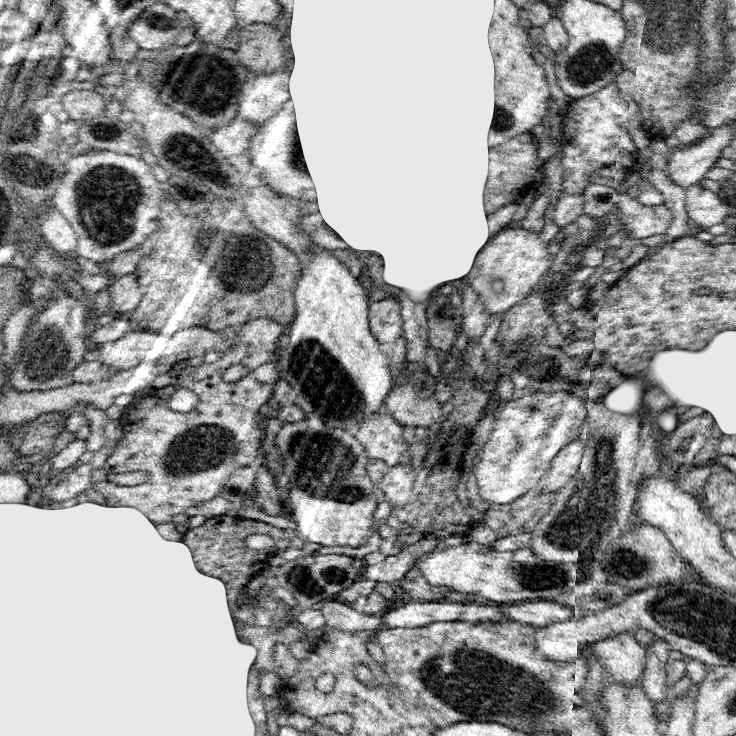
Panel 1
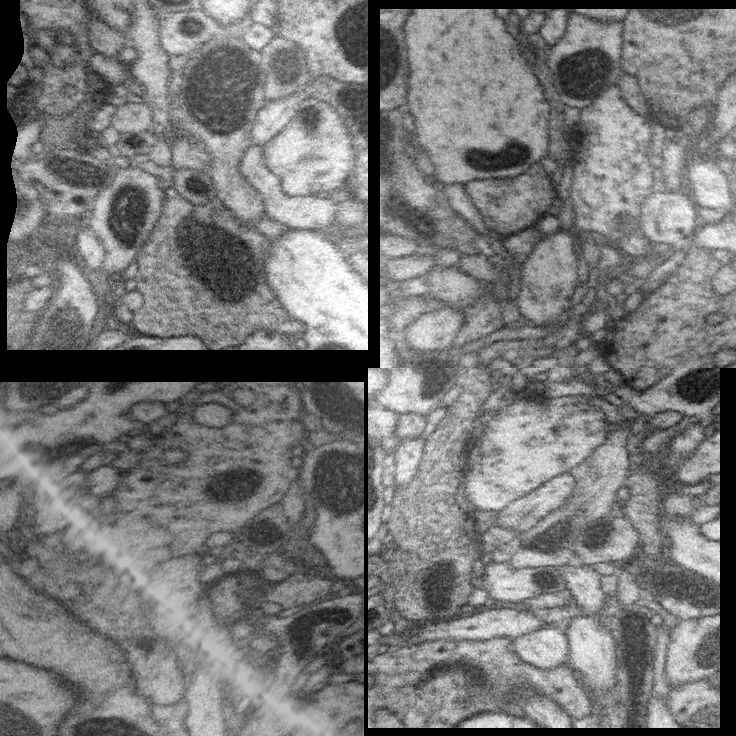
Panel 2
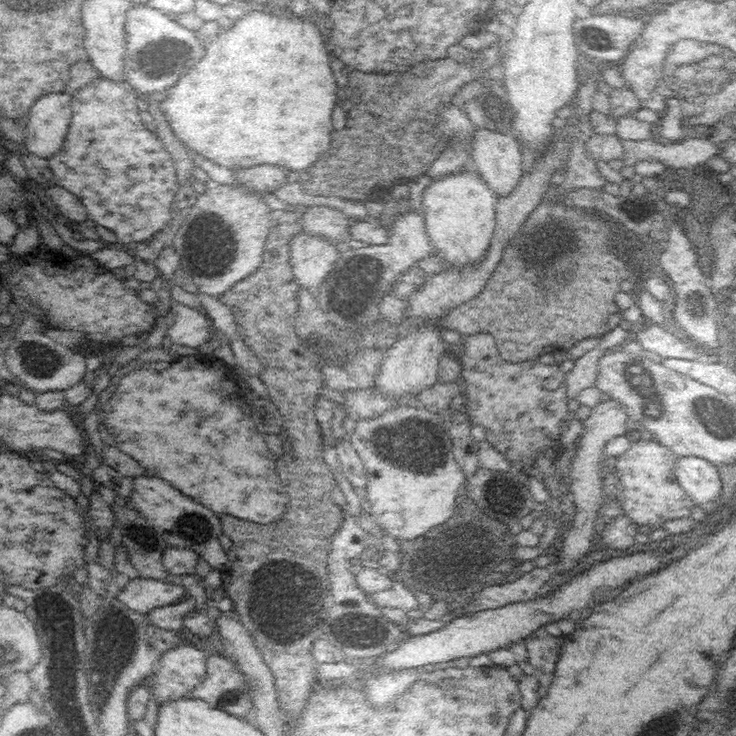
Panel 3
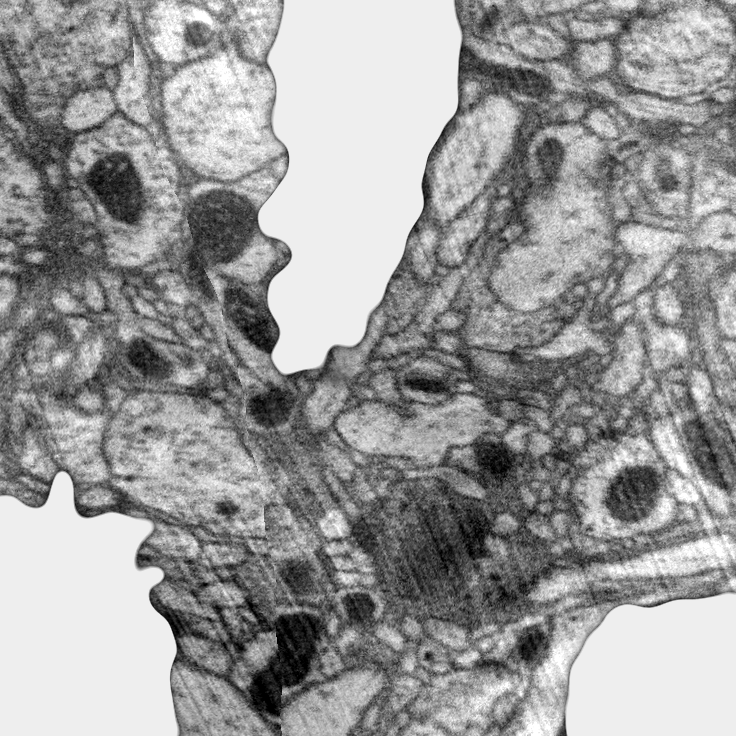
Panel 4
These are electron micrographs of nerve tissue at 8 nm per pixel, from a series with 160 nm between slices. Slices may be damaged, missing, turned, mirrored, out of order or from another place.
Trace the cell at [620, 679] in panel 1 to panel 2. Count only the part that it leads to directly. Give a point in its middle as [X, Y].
[582, 581]

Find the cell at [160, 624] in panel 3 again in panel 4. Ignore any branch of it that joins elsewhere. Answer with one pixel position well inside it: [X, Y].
[227, 594]

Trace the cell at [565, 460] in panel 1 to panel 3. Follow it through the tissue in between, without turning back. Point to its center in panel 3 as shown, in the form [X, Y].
[182, 522]

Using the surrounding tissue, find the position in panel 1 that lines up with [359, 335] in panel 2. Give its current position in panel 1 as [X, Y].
[338, 335]

